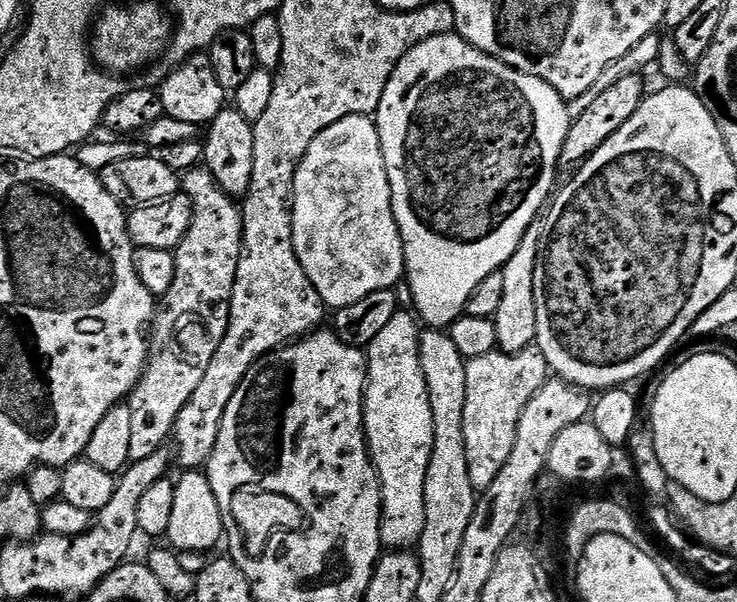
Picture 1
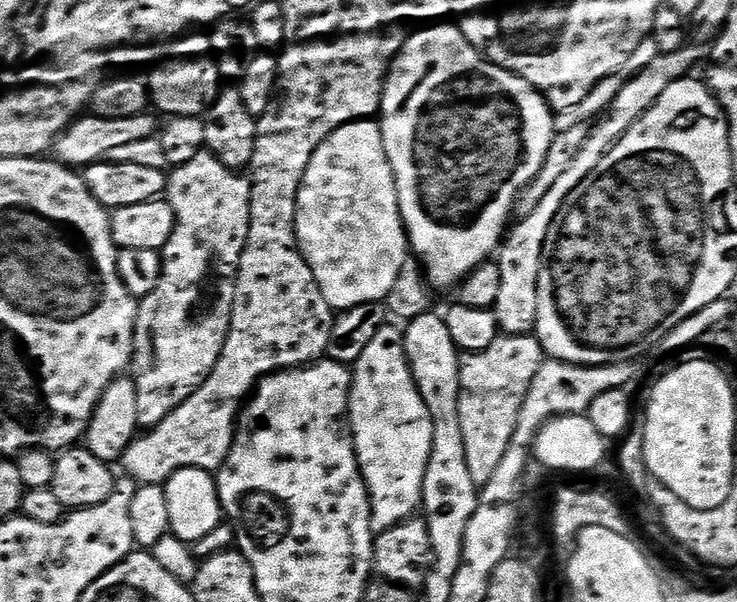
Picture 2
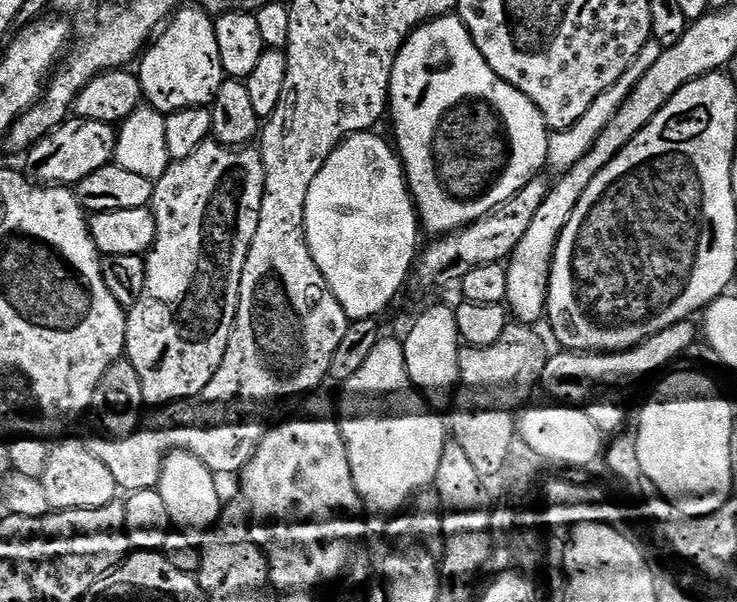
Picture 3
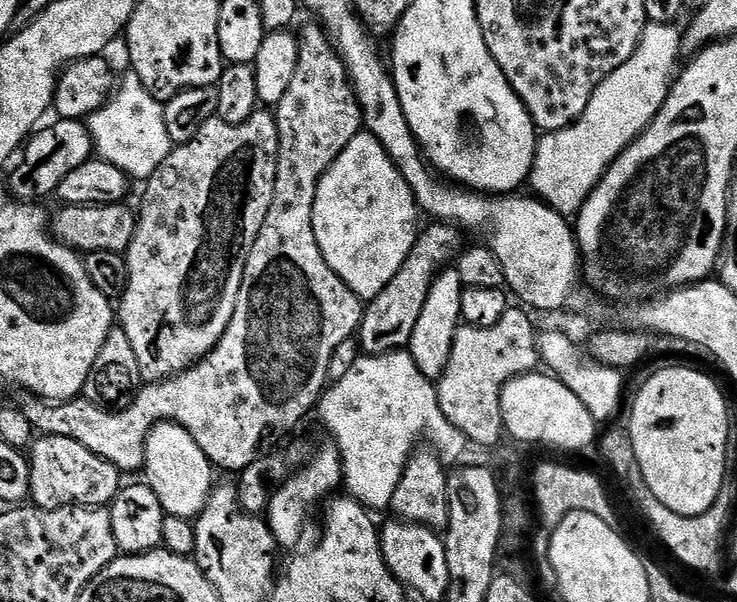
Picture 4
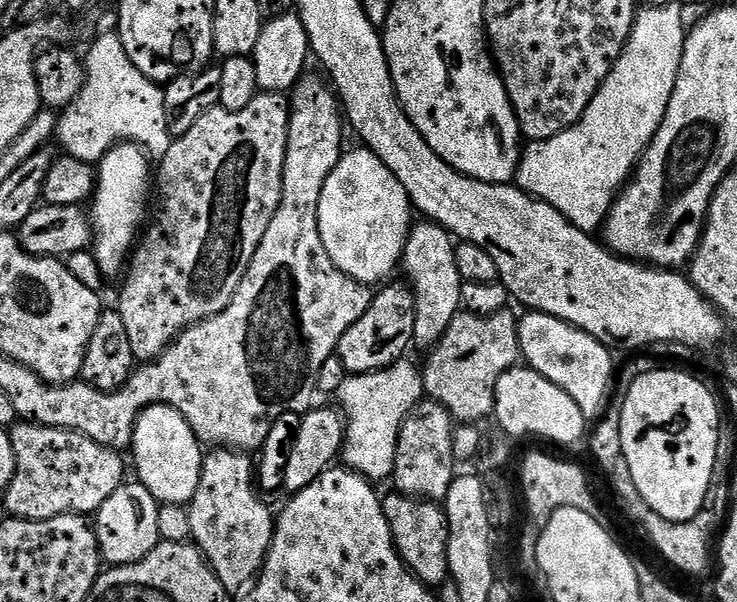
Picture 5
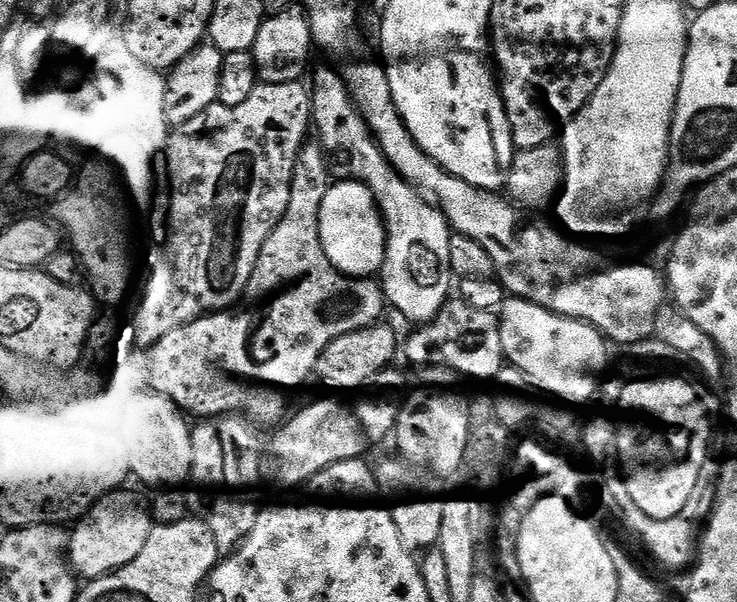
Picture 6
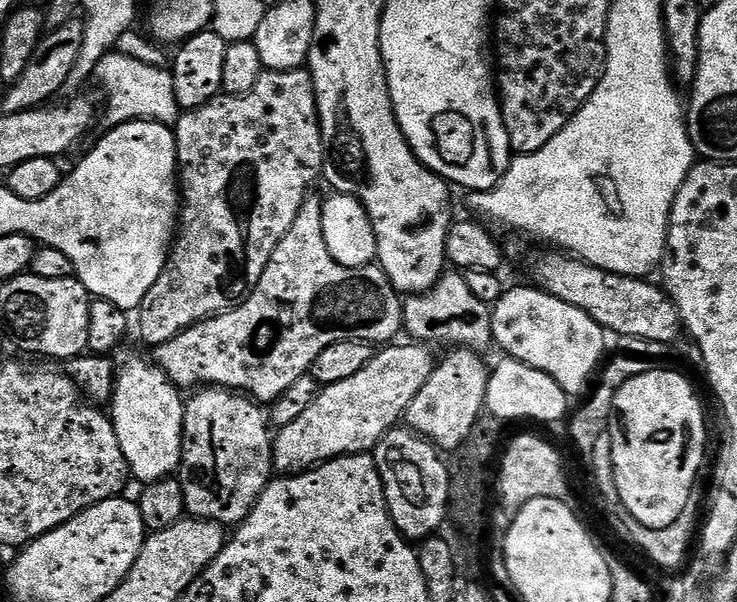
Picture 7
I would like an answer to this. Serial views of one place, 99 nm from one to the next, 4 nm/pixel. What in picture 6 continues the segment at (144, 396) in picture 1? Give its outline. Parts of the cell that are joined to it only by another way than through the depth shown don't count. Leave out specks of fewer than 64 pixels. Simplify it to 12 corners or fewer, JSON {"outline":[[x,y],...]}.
{"outline":[[300,80],[168,140],[136,348],[248,291],[313,124]]}

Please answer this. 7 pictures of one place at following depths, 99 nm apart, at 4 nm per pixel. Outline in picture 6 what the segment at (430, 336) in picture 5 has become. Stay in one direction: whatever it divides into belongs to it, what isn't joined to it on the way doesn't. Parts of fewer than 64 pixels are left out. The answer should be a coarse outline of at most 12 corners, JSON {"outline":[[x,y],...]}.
{"outline":[[316,72],[312,118],[342,180],[388,229],[384,299],[413,325],[453,295],[444,213],[388,164],[344,77]]}

